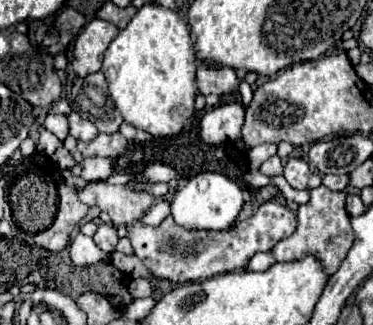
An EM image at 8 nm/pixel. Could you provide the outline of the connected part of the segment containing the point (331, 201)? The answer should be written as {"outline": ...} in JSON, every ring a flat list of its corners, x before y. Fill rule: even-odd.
{"outline":[[320,184,318,188,310,188,308,192,310,192,310,200,306,204,302,204,296,212,298,214,296,232,292,236,280,240,272,248,272,254,274,254,276,262,294,262,294,260,302,260,304,256,312,254,322,262,324,272,328,276,332,276,340,268,342,260,346,258,346,254,354,242,354,230,350,224,350,216,344,208,346,192,332,192,324,184]]}

